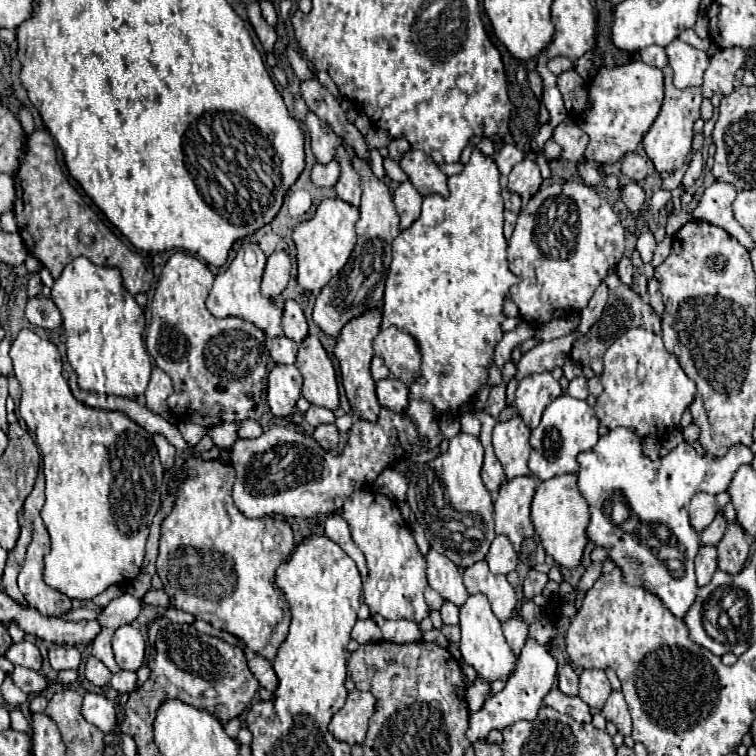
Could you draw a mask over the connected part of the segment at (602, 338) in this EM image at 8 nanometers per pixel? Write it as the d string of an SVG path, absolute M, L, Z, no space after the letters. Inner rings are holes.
M608 275L606 277L608 289L610 289L610 297L608 297L608 305L598 321L598 327L594 323L594 327L590 327L590 331L586 335L580 335L570 351L570 359L576 361L578 365L588 365L594 369L596 375L602 373L602 357L608 349L610 343L614 343L622 333L626 333L632 327L644 327L652 333L660 333L660 317L654 313L654 309L650 309L650 305L646 301L642 301L630 287L622 285L618 275Z

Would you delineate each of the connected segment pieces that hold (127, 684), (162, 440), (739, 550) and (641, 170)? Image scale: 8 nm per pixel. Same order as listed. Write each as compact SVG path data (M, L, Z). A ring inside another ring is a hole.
M118 671L112 675L112 681L110 681L110 687L116 689L118 693L130 693L134 691L134 685L136 685L134 671Z
M158 433L154 435L154 443L156 443L156 449L158 449L162 465L168 471L174 465L174 453L176 453L176 449L174 449L174 445L168 443L168 439L164 435L158 435Z
M736 521L730 523L730 529L722 537L722 541L716 545L716 549L718 549L718 569L720 571L728 575L736 575L744 569L750 547L748 547L746 533L742 533L742 527Z
M628 153L628 155L622 157L620 171L622 171L628 179L640 183L640 181L648 175L648 161L646 161L644 157L640 157L638 153Z

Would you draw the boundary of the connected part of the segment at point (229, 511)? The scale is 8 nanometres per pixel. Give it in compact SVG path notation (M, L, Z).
M188 457L182 465L186 477L178 481L170 477L170 493L176 493L172 511L162 521L160 553L156 559L156 571L162 579L164 591L170 597L170 605L192 613L196 619L208 621L218 629L226 629L240 637L246 647L266 659L274 659L280 643L286 639L290 625L290 609L282 591L274 585L276 567L294 551L294 533L284 519L244 517L232 501L232 485L236 471L228 461L204 461L202 457Z

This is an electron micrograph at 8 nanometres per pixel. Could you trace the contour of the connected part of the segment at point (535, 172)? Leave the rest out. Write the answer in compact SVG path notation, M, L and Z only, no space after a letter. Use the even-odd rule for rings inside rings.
M524 159L516 163L508 175L508 191L518 193L522 199L530 199L542 183L542 175L538 165L532 159Z

